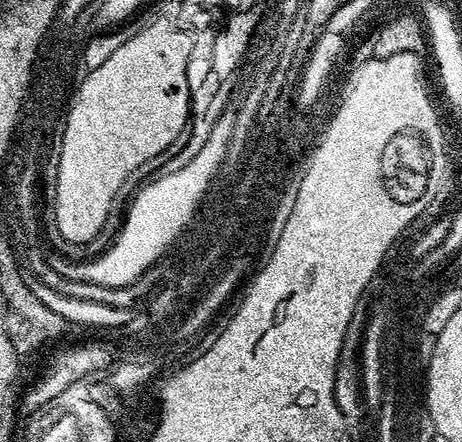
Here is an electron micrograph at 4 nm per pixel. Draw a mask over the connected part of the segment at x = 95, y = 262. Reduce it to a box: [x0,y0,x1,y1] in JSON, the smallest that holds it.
[86,109,236,285]

